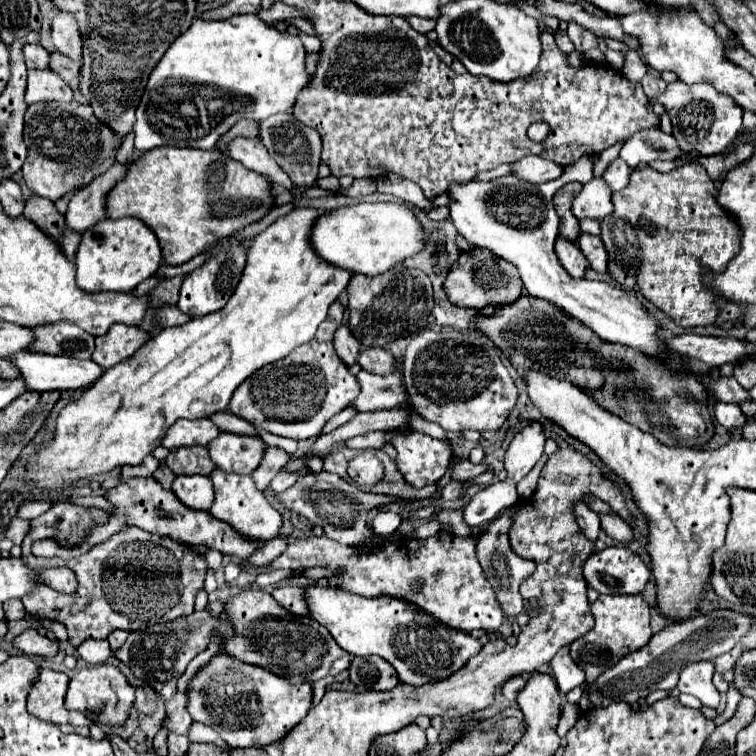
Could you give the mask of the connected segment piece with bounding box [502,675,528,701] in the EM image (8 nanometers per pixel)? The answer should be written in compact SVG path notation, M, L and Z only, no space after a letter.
M516 675L516 679L508 679L508 683L504 683L502 687L502 695L508 699L508 701L514 701L516 695L522 691L522 687L526 685L526 675Z

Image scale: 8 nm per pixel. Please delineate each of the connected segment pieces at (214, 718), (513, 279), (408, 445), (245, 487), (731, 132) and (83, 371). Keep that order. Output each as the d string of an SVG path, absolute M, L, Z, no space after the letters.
M214 655L204 669L200 669L196 673L196 677L190 681L188 685L188 713L192 715L194 721L206 723L212 729L216 729L218 733L222 733L222 739L230 745L230 747L266 747L266 745L274 745L280 743L290 731L292 727L296 727L310 711L312 707L312 685L310 683L302 683L302 685L294 685L288 679L276 677L266 669L242 663L234 657L228 655Z
M472 247L466 253L460 253L454 265L448 271L444 281L444 291L452 303L468 309L484 309L484 307L500 307L514 303L522 291L524 283L520 283L520 275L516 275L516 267L504 263L504 259L496 259L490 251L482 247Z
M420 431L390 439L398 451L398 469L412 487L424 487L440 481L450 467L452 447Z
M214 469L210 479L212 479L214 491L216 491L216 499L214 499L214 505L210 507L210 513L216 519L220 519L224 523L230 523L240 535L250 537L254 541L268 541L268 539L274 539L274 537L280 535L282 515L268 503L264 493L256 489L252 477Z
M674 81L658 97L658 101L666 107L670 115L672 135L676 137L680 151L684 155L690 151L698 151L700 155L724 153L742 129L742 107L736 105L734 99L728 99L728 95L720 95L714 87L708 85L688 87L686 83Z
M20 351L20 355L10 355L16 363L20 377L34 391L66 391L92 385L100 375L102 367L94 361L80 361L74 357L58 357L46 353Z

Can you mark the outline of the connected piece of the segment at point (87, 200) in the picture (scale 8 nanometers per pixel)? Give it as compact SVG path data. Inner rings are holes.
M114 165L104 175L100 175L100 179L94 179L88 187L84 187L78 195L72 197L64 213L66 223L72 231L84 233L88 227L106 219L106 193L124 177L124 173L126 165Z

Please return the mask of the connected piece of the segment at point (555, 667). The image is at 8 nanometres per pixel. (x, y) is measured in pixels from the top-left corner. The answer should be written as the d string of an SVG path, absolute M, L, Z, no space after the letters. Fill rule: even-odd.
M562 647L554 657L552 657L552 671L558 683L558 689L562 693L568 693L570 689L578 687L584 683L584 671L572 661L568 647Z

